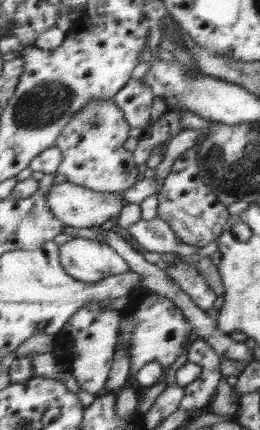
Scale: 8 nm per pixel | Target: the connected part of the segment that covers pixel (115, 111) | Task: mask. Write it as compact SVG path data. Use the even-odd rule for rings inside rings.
M91 99L89 103L76 113L60 139L56 147L64 151L64 162L60 166L59 173L65 174L67 179L76 185L91 189L98 193L126 192L136 183L138 169L135 161L132 161L132 153L124 149L124 141L128 139L128 122L124 118L122 109L115 103L115 99L97 101Z

